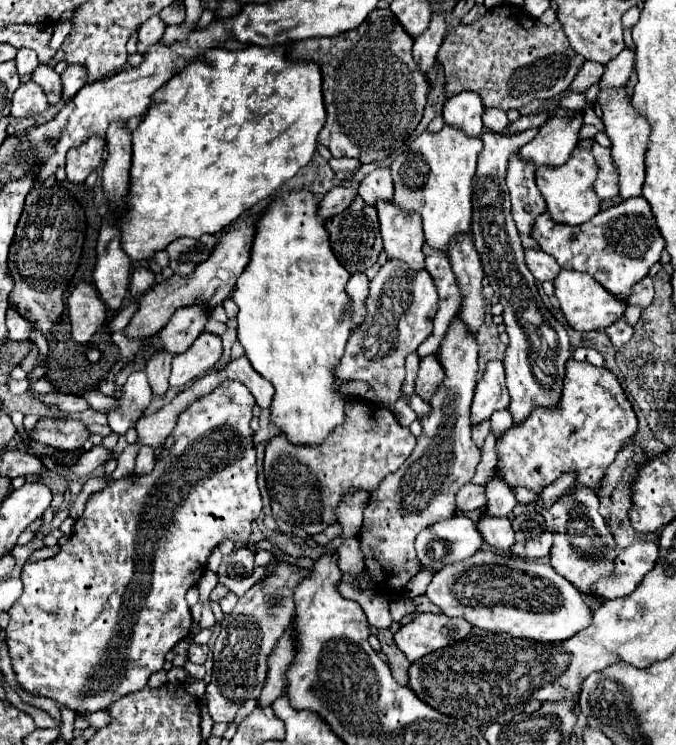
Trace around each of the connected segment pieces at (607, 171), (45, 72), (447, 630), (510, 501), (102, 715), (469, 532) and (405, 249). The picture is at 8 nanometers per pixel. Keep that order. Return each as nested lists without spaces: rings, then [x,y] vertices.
[[[594,143],[592,153],[598,163],[598,179],[594,183],[594,189],[600,199],[612,199],[618,195],[618,175],[614,167],[614,159],[608,149]]]
[[[44,65],[36,67],[36,71],[32,73],[32,81],[36,81],[38,85],[44,87],[50,105],[56,105],[60,101],[60,97],[62,97],[62,79],[52,67],[44,67]]]
[[[420,613],[412,623],[402,625],[394,639],[398,649],[412,663],[430,651],[446,647],[470,633],[472,625],[466,619],[452,619],[444,613]]]
[[[494,475],[488,481],[488,503],[486,503],[486,511],[490,515],[498,515],[498,517],[506,517],[516,505],[514,493],[510,487],[506,487],[506,481],[502,479],[502,475]]]
[[[100,711],[100,713],[90,713],[90,715],[84,715],[84,717],[88,719],[90,727],[96,727],[96,729],[100,729],[100,727],[106,727],[106,725],[110,723],[110,713],[108,713],[108,711]]]
[[[454,515],[450,519],[432,523],[430,527],[426,527],[426,531],[420,537],[426,543],[430,543],[430,541],[446,543],[446,547],[448,547],[446,557],[440,563],[434,563],[434,567],[438,565],[438,569],[448,563],[462,561],[484,547],[482,535],[476,531],[476,523],[464,515]]]
[[[378,201],[376,203],[380,233],[384,239],[384,251],[392,259],[406,261],[412,269],[424,267],[424,233],[420,215],[408,213],[402,207],[394,205],[394,201]]]

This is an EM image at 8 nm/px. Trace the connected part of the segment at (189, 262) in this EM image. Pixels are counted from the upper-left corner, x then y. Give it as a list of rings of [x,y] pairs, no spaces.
[[[202,235],[200,239],[176,239],[168,245],[168,255],[170,255],[170,267],[174,269],[176,275],[190,275],[198,263],[210,257],[214,247],[218,245],[220,235]]]

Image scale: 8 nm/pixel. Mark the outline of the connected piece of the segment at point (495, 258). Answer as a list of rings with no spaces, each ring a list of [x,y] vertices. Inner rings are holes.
[[[540,128],[532,131],[522,131],[518,135],[500,135],[494,131],[482,131],[480,139],[484,147],[478,155],[478,167],[474,175],[474,219],[472,219],[472,233],[476,251],[482,257],[484,273],[488,275],[490,287],[500,297],[504,305],[504,323],[506,333],[510,335],[510,345],[506,349],[506,387],[510,391],[510,407],[514,425],[522,423],[534,407],[554,409],[560,403],[562,395],[562,381],[564,381],[564,367],[570,359],[570,341],[568,333],[560,321],[546,309],[538,295],[536,279],[530,275],[524,263],[524,249],[518,237],[518,229],[510,215],[510,195],[506,191],[506,167],[508,159],[514,151],[522,145],[532,141]]]

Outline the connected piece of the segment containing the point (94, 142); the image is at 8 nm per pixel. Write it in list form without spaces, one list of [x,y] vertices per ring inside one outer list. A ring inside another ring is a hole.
[[[94,135],[80,147],[74,147],[66,155],[66,175],[72,183],[84,183],[84,179],[102,163],[104,137]]]

